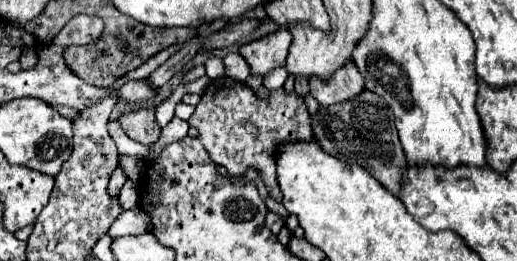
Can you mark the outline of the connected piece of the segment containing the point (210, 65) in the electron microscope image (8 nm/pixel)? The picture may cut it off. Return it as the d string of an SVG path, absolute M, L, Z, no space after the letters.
M211 57L204 63L206 69L206 75L210 79L216 79L223 77L225 74L224 64L222 59L217 57Z

